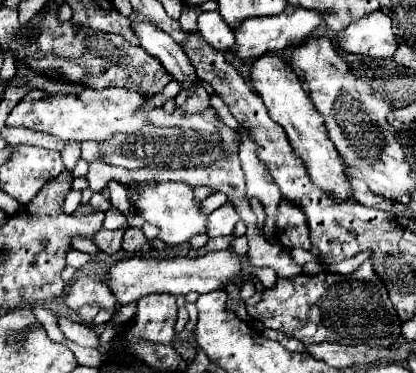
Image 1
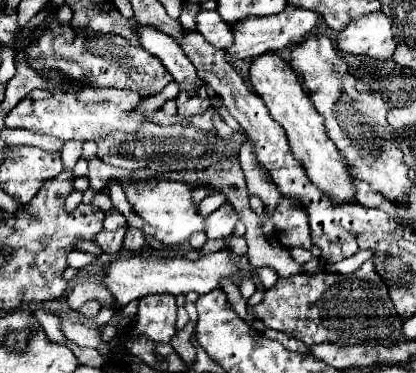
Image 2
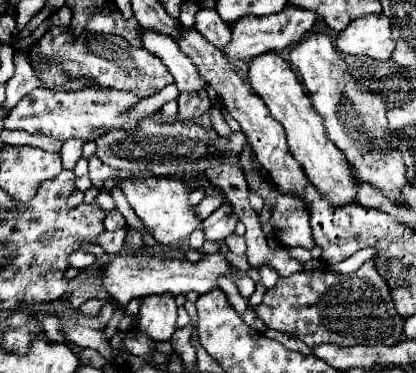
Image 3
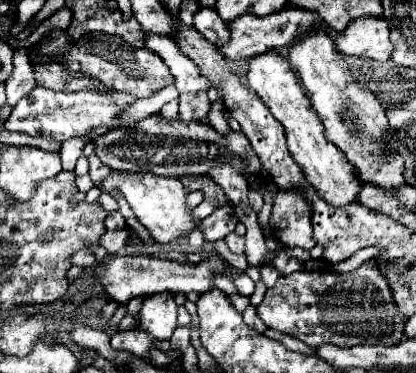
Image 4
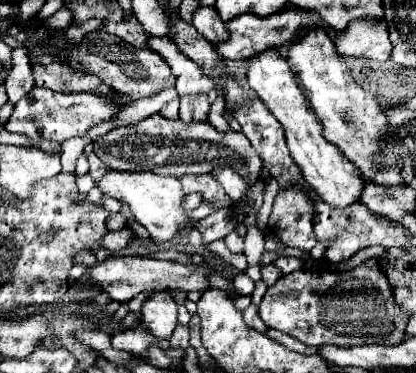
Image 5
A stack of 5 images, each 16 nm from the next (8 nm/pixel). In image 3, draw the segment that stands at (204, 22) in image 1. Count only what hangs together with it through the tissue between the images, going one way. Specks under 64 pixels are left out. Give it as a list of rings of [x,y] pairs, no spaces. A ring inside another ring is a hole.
[[[202,8],[196,18],[194,18],[194,28],[210,42],[214,44],[216,48],[224,48],[230,38],[232,38],[232,32],[228,28],[228,24],[224,24],[224,20],[220,20],[218,12],[216,10],[208,10],[208,8]]]

